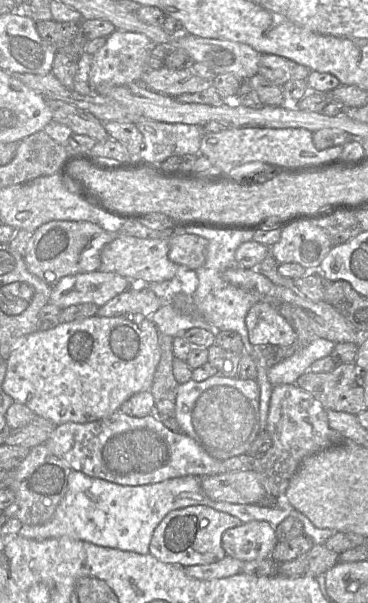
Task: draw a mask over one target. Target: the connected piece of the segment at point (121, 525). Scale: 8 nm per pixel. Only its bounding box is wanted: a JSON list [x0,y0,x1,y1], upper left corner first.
[18,470,336,554]

